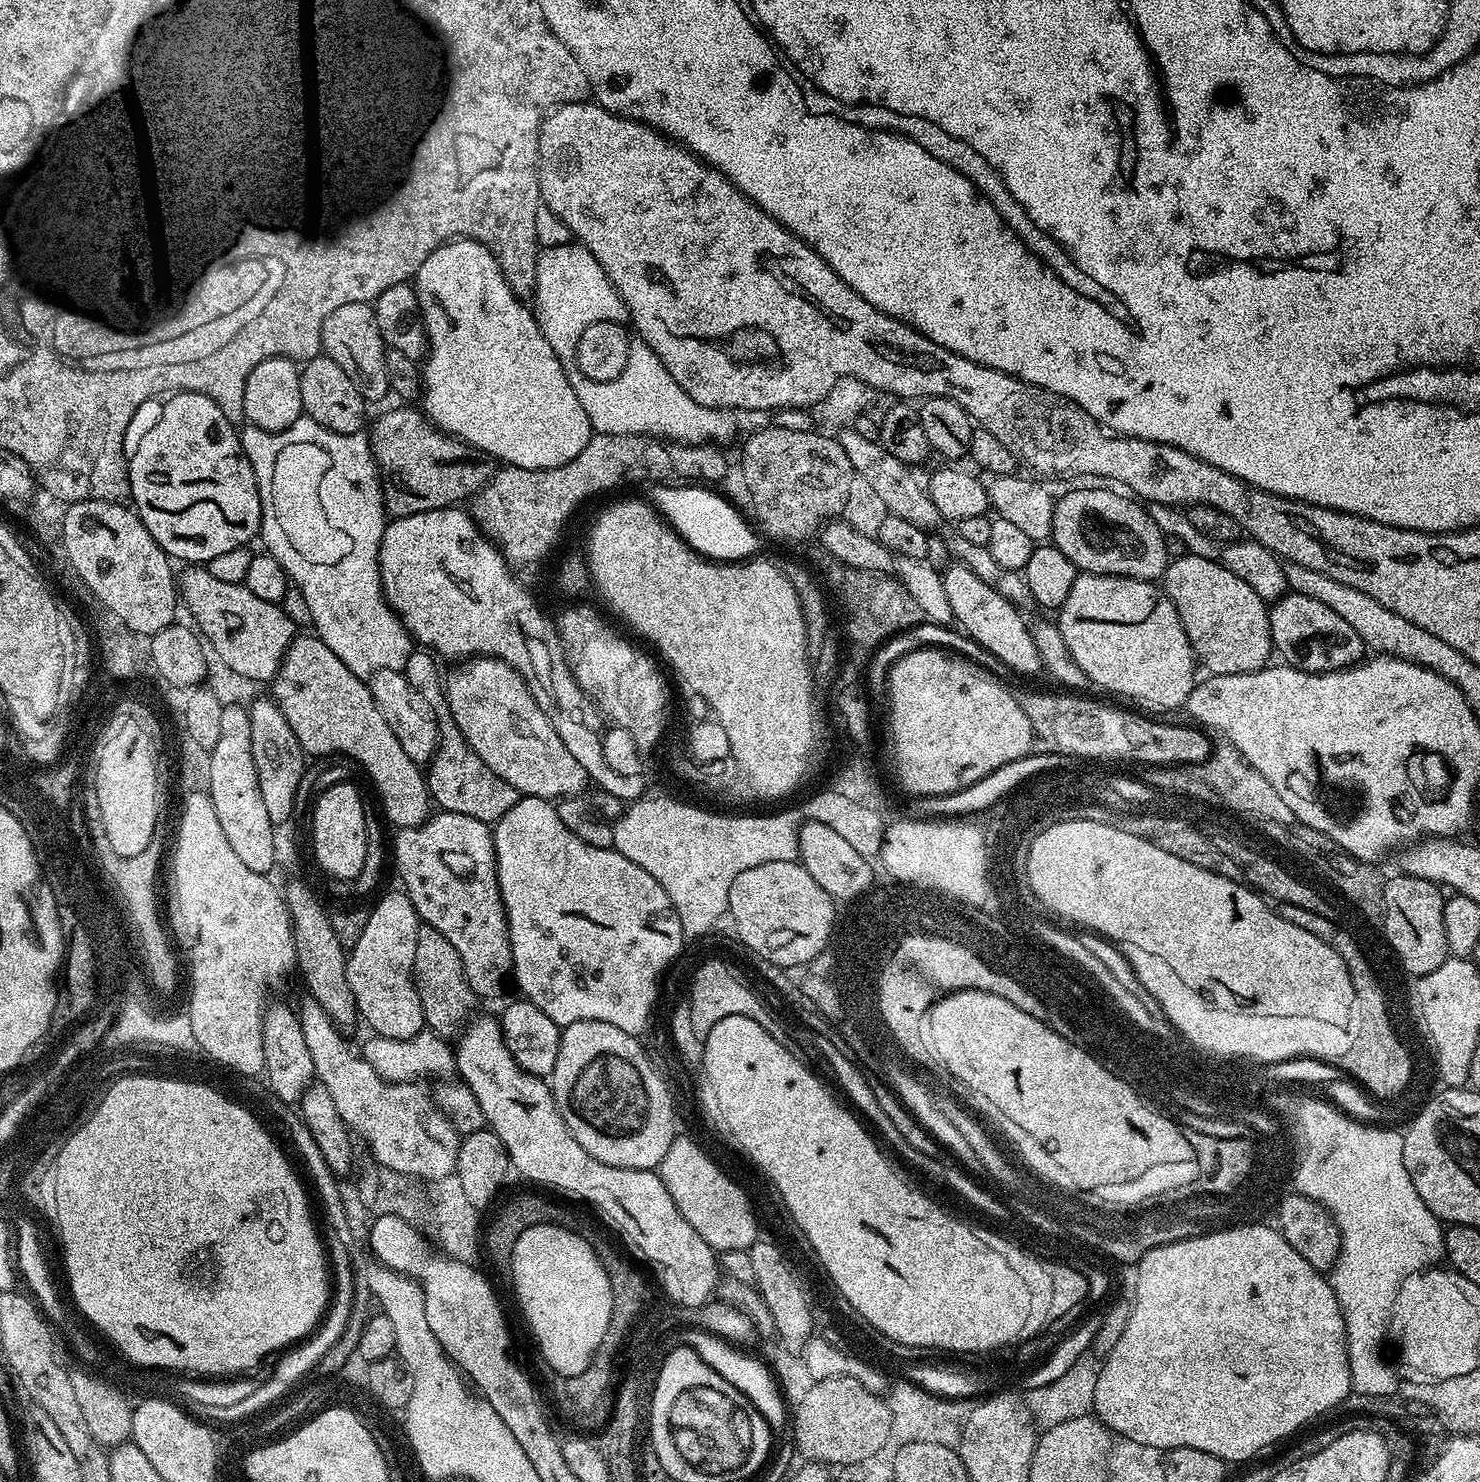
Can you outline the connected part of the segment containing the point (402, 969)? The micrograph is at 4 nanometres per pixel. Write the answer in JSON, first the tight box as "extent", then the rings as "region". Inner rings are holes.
{"extent":[346,890,425,1040],"region":[[[403,890],[388,892],[376,905],[371,905],[368,921],[362,934],[358,938],[358,942],[351,945],[350,951],[347,953],[346,978],[350,982],[350,990],[354,994],[359,1019],[365,1020],[373,1028],[371,1031],[377,1036],[405,1040],[414,1038],[419,1032],[425,1031],[422,1002],[418,998],[416,983],[412,980],[414,946],[421,923],[407,892]]]}

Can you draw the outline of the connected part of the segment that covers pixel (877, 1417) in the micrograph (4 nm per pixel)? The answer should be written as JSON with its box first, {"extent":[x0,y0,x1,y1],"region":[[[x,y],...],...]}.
{"extent":[790,1376,893,1466],"region":[[[835,1376],[807,1386],[790,1420],[791,1435],[796,1435],[796,1448],[805,1461],[825,1466],[860,1464],[878,1455],[893,1439],[893,1409],[881,1404],[878,1394],[862,1382],[849,1376]]]}

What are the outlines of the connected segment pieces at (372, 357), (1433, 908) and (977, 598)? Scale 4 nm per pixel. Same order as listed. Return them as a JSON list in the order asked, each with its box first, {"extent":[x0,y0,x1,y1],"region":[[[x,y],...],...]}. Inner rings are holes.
[{"extent":[320,302,389,402],"region":[[[346,302],[346,306],[338,306],[338,310],[334,310],[334,314],[330,314],[322,326],[320,346],[323,355],[329,356],[338,362],[338,366],[342,366],[342,370],[346,370],[350,382],[358,386],[365,401],[372,402],[389,395],[386,370],[388,348],[376,325],[376,310],[371,303]]]},{"extent":[1384,875,1447,972],"region":[[[1389,875],[1384,881],[1384,920],[1388,934],[1395,945],[1395,952],[1403,957],[1408,969],[1412,969],[1412,972],[1428,972],[1428,969],[1437,968],[1447,948],[1446,929],[1442,926],[1445,893],[1441,885],[1426,878],[1395,875]]]},{"extent":[942,562,1041,676],"region":[[[952,562],[943,569],[942,579],[946,598],[950,601],[953,621],[964,627],[964,632],[972,640],[977,640],[996,660],[1001,660],[1012,672],[1020,676],[1032,676],[1041,671],[1038,650],[1034,646],[1029,625],[1024,624],[1025,613],[1010,603],[998,590],[994,590],[978,574],[959,562]]]}]

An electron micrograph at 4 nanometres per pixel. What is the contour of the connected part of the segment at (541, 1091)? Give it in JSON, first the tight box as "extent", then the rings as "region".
{"extent":[454,1016,722,1310],"region":[[[480,1016],[469,1019],[454,1044],[456,1053],[456,1070],[459,1079],[470,1086],[474,1098],[478,1098],[478,1106],[482,1106],[484,1123],[506,1146],[511,1167],[516,1168],[528,1180],[536,1184],[545,1184],[548,1188],[557,1188],[560,1192],[569,1192],[588,1204],[593,1204],[612,1224],[649,1260],[652,1264],[661,1264],[672,1271],[676,1284],[680,1287],[679,1303],[685,1308],[699,1310],[713,1299],[716,1285],[722,1279],[722,1269],[718,1263],[718,1253],[710,1247],[682,1218],[682,1210],[674,1206],[674,1198],[666,1190],[659,1171],[647,1168],[615,1168],[606,1162],[598,1162],[570,1134],[558,1106],[554,1102],[554,1094],[547,1079],[522,1070],[522,1066],[510,1054],[510,1046],[506,1046],[506,1038],[500,1029],[499,1019],[493,1016]]]}

